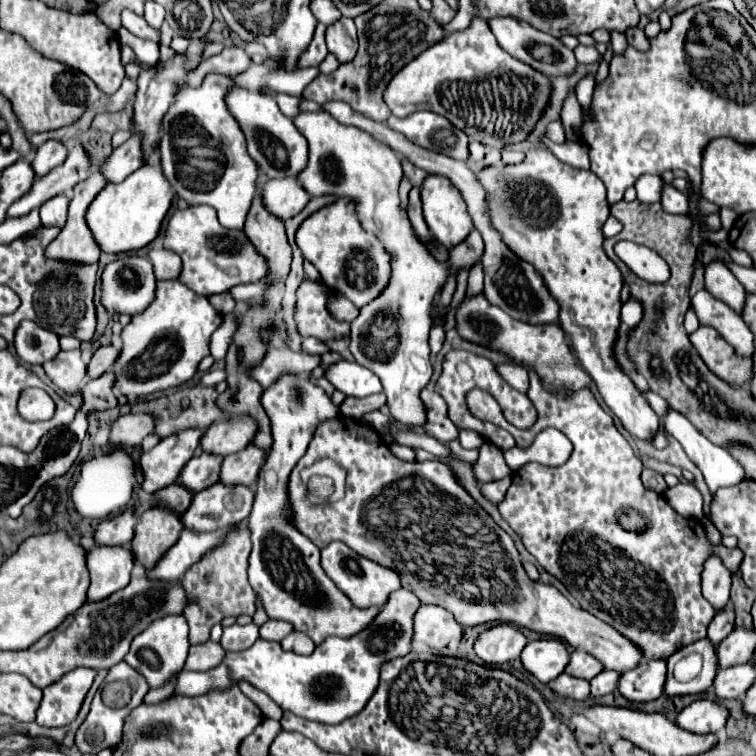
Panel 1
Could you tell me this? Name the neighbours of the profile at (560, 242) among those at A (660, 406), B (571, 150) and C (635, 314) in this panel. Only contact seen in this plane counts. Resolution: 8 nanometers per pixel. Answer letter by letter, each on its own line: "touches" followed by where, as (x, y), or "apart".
A: touches (650, 406)
B: touches (563, 161)
C: touches (619, 314)

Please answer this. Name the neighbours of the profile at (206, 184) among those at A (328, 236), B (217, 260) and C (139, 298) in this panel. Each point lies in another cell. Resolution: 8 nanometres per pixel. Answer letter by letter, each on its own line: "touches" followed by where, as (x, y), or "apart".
A: apart
B: touches (217, 216)
C: apart

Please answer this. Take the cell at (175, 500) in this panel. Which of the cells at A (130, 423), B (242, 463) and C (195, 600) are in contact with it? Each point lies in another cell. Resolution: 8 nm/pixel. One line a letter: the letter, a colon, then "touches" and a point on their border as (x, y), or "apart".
A: apart
B: apart
C: apart

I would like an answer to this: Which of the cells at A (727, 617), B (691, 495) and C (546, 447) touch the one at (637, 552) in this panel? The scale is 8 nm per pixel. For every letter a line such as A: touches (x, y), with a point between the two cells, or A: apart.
A: touches (709, 623)
B: touches (676, 511)
C: touches (542, 464)

